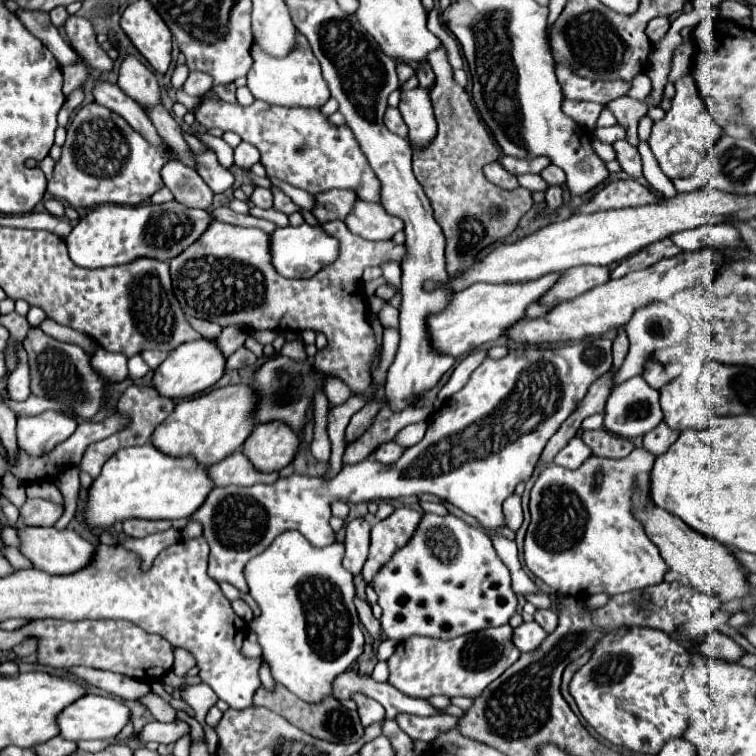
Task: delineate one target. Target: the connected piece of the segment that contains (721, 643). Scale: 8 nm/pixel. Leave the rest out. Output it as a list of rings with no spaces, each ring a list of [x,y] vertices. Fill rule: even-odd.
[[[711,631],[709,635],[703,637],[703,641],[699,643],[699,653],[703,653],[709,659],[723,659],[723,661],[737,661],[739,657],[743,657],[743,649],[729,639],[727,635],[719,633],[719,631]]]

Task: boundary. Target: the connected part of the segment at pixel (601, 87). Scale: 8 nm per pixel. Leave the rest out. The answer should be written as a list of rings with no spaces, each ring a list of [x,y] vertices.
[[[557,65],[557,79],[563,87],[565,99],[579,99],[579,101],[595,101],[599,105],[607,105],[609,101],[623,97],[629,89],[627,81],[589,81],[577,77],[571,69]]]

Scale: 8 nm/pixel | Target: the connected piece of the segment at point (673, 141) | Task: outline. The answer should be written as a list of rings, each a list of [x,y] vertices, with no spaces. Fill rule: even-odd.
[[[691,73],[681,77],[675,83],[675,89],[677,89],[677,93],[673,97],[671,109],[667,111],[667,115],[661,121],[657,121],[653,125],[653,133],[651,133],[651,139],[649,139],[649,147],[655,155],[661,171],[671,179],[693,175],[697,163],[705,157],[705,153],[709,153],[709,149],[723,135],[723,129],[717,127],[713,123],[713,119],[709,117],[701,97],[699,95],[693,97],[697,93],[697,87],[695,87],[695,81],[693,81]],[[683,95],[691,95],[691,97],[683,97]]]

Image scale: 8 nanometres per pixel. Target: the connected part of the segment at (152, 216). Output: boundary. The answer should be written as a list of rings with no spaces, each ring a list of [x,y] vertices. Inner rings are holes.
[[[177,201],[161,205],[99,205],[91,209],[65,239],[69,257],[79,267],[95,269],[107,265],[123,265],[141,257],[171,261],[185,247],[193,245],[201,233],[209,227],[211,217],[203,209],[191,209]]]

